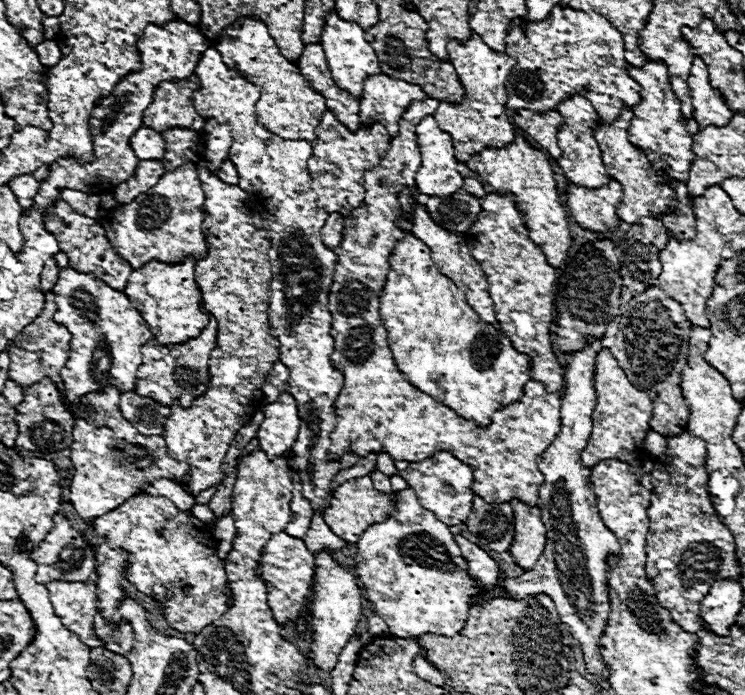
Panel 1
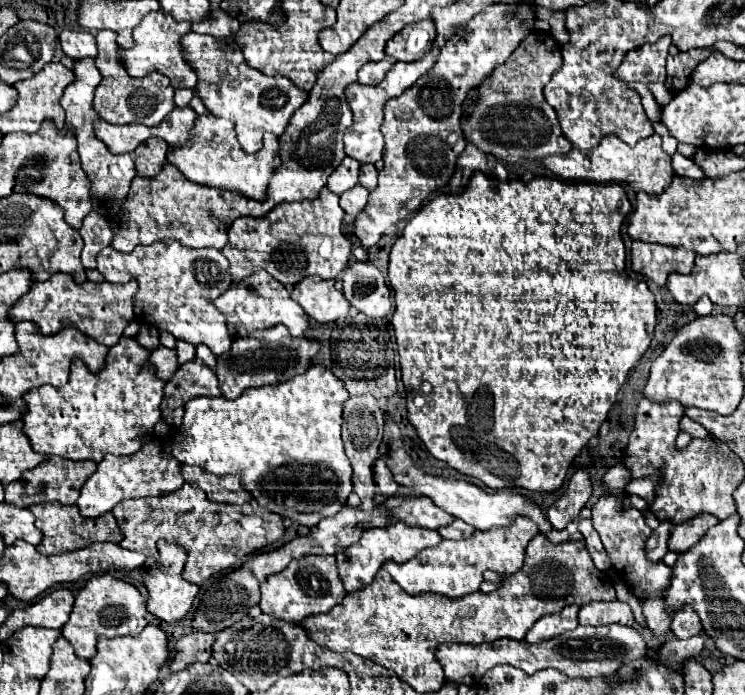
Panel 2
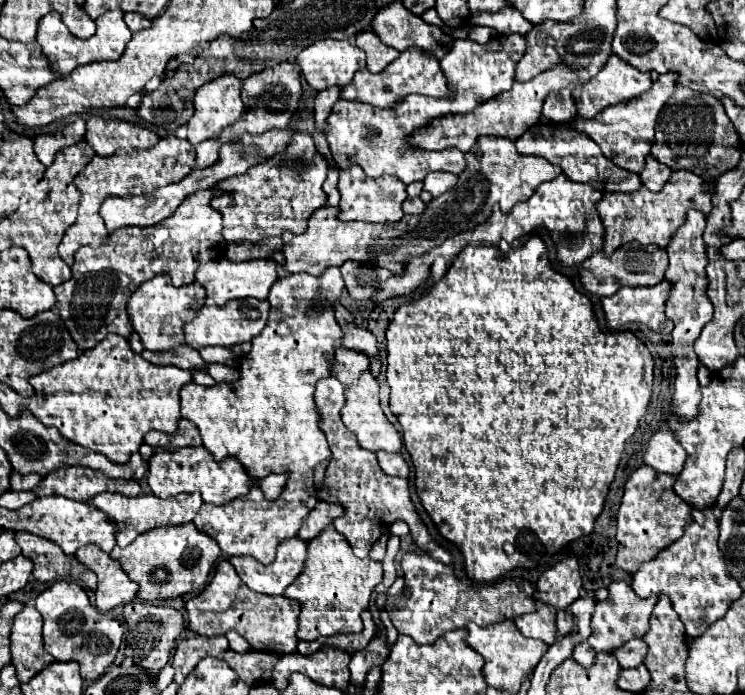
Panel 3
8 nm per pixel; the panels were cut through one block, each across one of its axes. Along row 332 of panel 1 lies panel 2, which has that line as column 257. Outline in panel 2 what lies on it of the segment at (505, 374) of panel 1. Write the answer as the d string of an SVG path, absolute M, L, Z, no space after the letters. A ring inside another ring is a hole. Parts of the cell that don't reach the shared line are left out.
M310 366L306 374L302 376L294 376L288 382L276 384L276 386L260 386L260 388L248 388L240 398L236 400L228 400L224 396L218 398L208 398L208 396L198 396L188 400L188 404L184 404L184 418L182 424L176 432L172 432L172 454L178 458L180 464L188 464L188 466L200 466L206 472L212 472L216 476L226 476L226 474L234 474L240 476L240 482L244 484L244 490L248 490L248 494L262 506L268 508L268 512L276 512L282 518L288 518L300 526L316 526L322 518L326 516L334 516L344 504L348 494L352 492L352 468L348 462L348 456L344 454L344 444L342 444L342 436L340 436L340 426L342 426L342 404L344 400L348 400L348 392L344 390L344 384L324 366Z

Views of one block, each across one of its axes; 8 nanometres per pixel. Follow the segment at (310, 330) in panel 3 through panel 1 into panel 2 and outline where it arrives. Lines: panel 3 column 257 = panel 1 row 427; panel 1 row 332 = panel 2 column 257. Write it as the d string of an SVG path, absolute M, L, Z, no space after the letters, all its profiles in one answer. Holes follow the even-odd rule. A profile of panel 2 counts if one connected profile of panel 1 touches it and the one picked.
M274 326L270 330L264 330L262 336L236 338L232 342L230 352L220 356L216 366L216 376L220 382L222 396L232 400L238 398L246 388L278 384L294 378L296 374L304 374L312 366L312 360L316 358L318 350L320 350L318 340L308 336L290 336L284 326Z

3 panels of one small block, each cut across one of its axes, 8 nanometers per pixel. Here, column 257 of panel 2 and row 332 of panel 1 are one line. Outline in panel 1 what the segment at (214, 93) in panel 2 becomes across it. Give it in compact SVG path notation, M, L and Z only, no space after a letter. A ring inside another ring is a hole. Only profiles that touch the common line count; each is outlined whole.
M72 268L60 270L52 292L58 304L54 320L72 334L68 362L60 374L66 396L76 402L76 398L106 386L116 386L120 392L132 392L138 380L136 372L142 366L140 348L152 340L152 332L128 302L126 294L106 286L94 274L80 274Z

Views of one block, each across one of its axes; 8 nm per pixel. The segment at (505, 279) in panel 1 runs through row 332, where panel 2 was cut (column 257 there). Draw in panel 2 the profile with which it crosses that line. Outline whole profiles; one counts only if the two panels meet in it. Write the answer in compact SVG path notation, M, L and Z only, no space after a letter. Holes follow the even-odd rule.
M184 484L180 490L164 496L124 500L112 510L124 540L120 542L126 550L142 552L149 558L158 559L158 540L176 542L186 548L188 558L184 564L184 580L202 586L214 574L228 574L248 560L250 554L262 550L284 536L282 518L278 514L266 512L256 502L242 506L234 504L214 504L204 492L192 484Z

